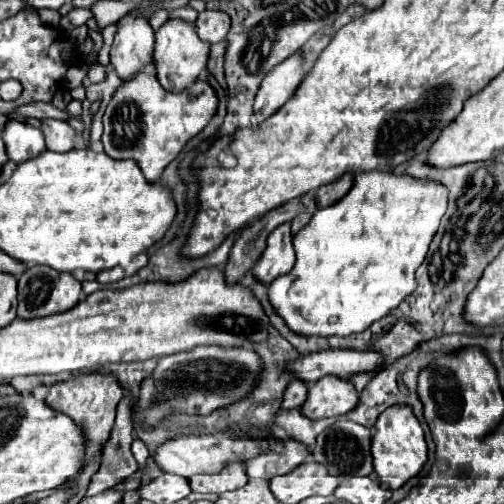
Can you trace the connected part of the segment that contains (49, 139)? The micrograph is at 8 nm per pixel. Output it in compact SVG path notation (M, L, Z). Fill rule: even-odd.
M42 121L42 133L46 137L46 149L48 151L70 151L74 147L76 131L66 121Z

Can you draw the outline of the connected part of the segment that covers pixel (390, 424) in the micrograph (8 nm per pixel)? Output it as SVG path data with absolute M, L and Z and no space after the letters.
M392 405L386 409L386 413L382 413L382 417L378 417L372 437L372 457L374 471L390 489L400 489L408 479L422 471L424 463L428 461L428 445L424 439L424 429L414 417L410 405Z

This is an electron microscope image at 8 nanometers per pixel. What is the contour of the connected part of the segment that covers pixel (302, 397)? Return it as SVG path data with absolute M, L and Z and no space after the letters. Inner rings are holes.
M292 379L284 391L284 397L282 397L282 405L280 409L300 409L302 403L306 401L306 383L304 381L298 381L298 379Z

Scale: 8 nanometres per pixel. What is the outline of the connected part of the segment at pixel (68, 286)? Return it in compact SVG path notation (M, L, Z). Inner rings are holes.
M46 265L30 267L18 279L18 317L36 319L68 311L80 301L80 295L82 295L82 285L72 273L54 273L54 269Z

